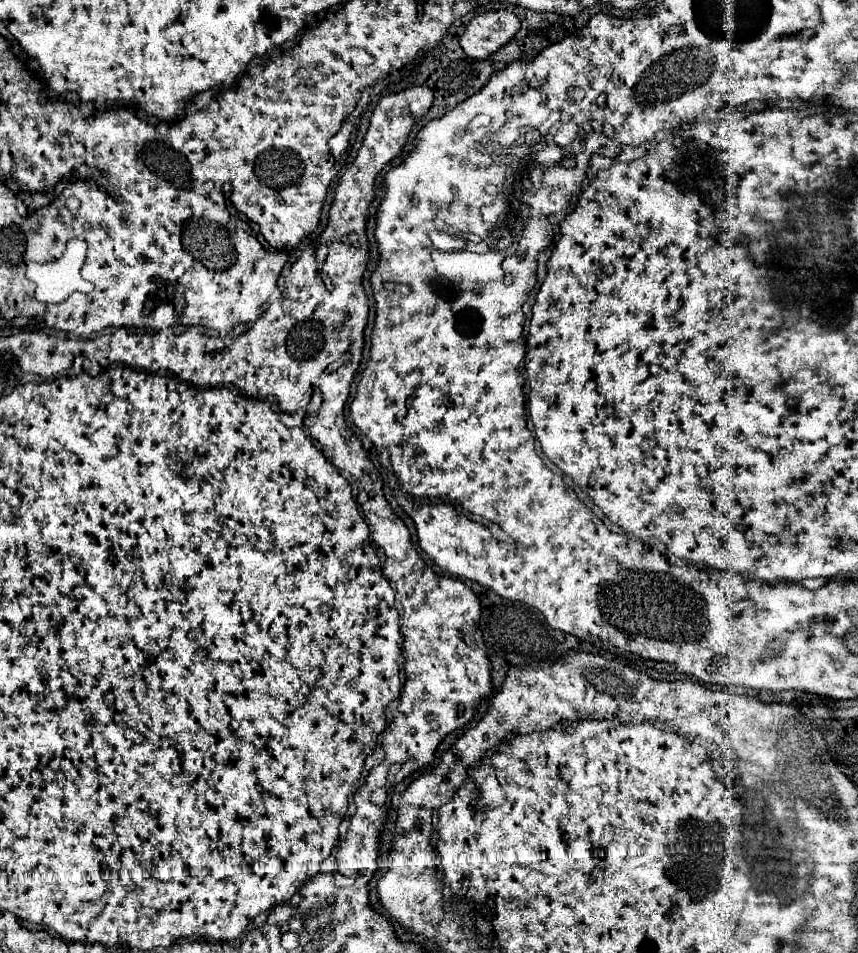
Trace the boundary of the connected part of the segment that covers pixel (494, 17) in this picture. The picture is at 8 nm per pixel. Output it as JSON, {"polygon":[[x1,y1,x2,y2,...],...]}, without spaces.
{"polygon":[[511,10,475,16,461,36,463,52,473,60,485,60,503,48,519,30,519,18]]}

